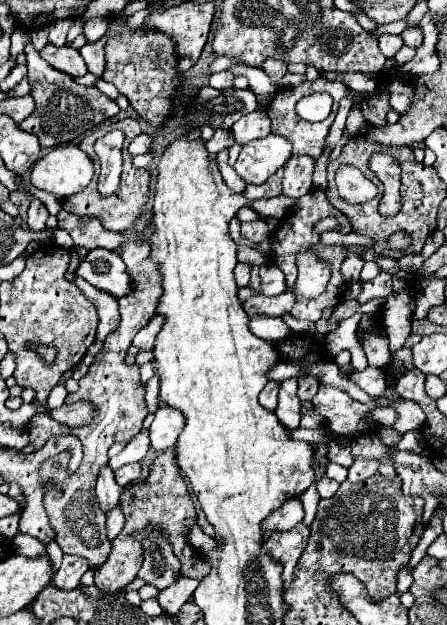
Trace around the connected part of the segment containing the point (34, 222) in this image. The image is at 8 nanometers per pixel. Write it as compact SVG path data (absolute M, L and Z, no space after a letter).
M19 185L17 191L29 195L29 213L27 213L27 215L29 215L29 217L27 217L27 225L29 225L29 229L33 229L33 231L43 231L43 229L45 229L45 221L47 221L47 217L49 217L45 205L43 205L37 197L33 197L25 187Z

